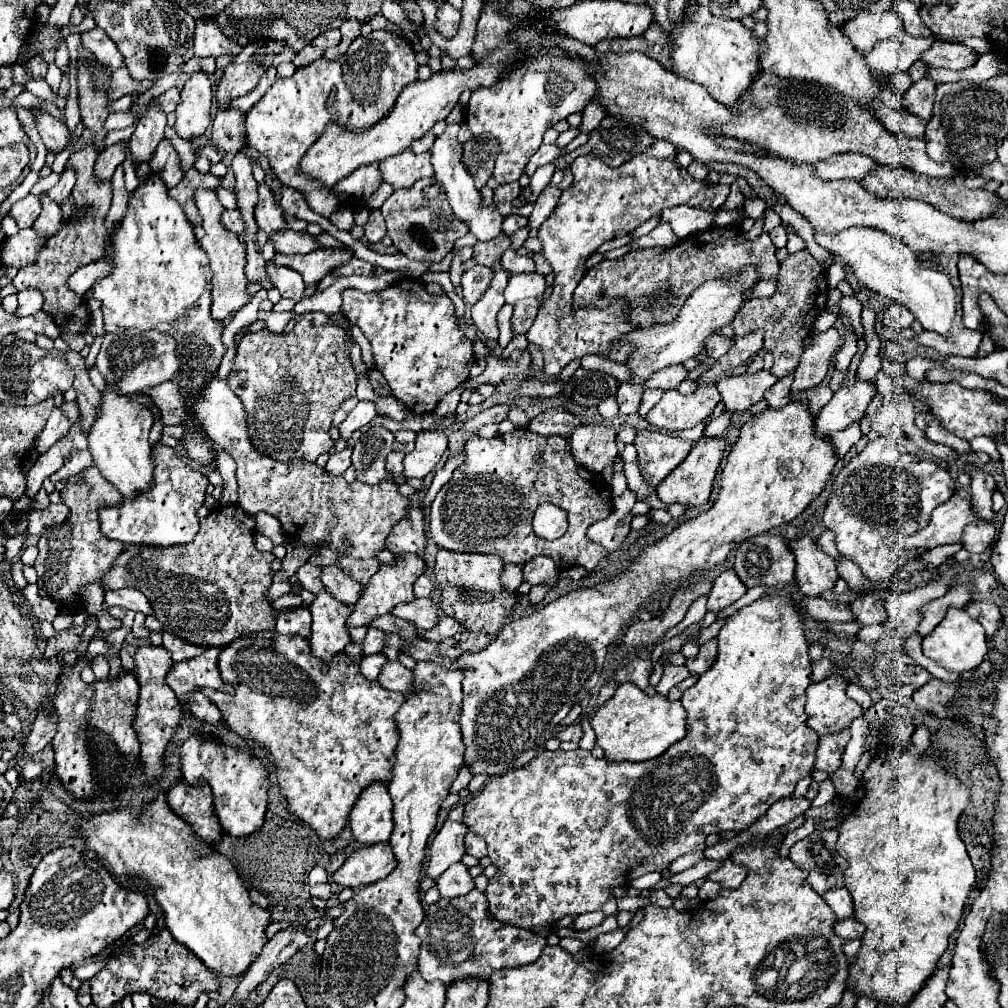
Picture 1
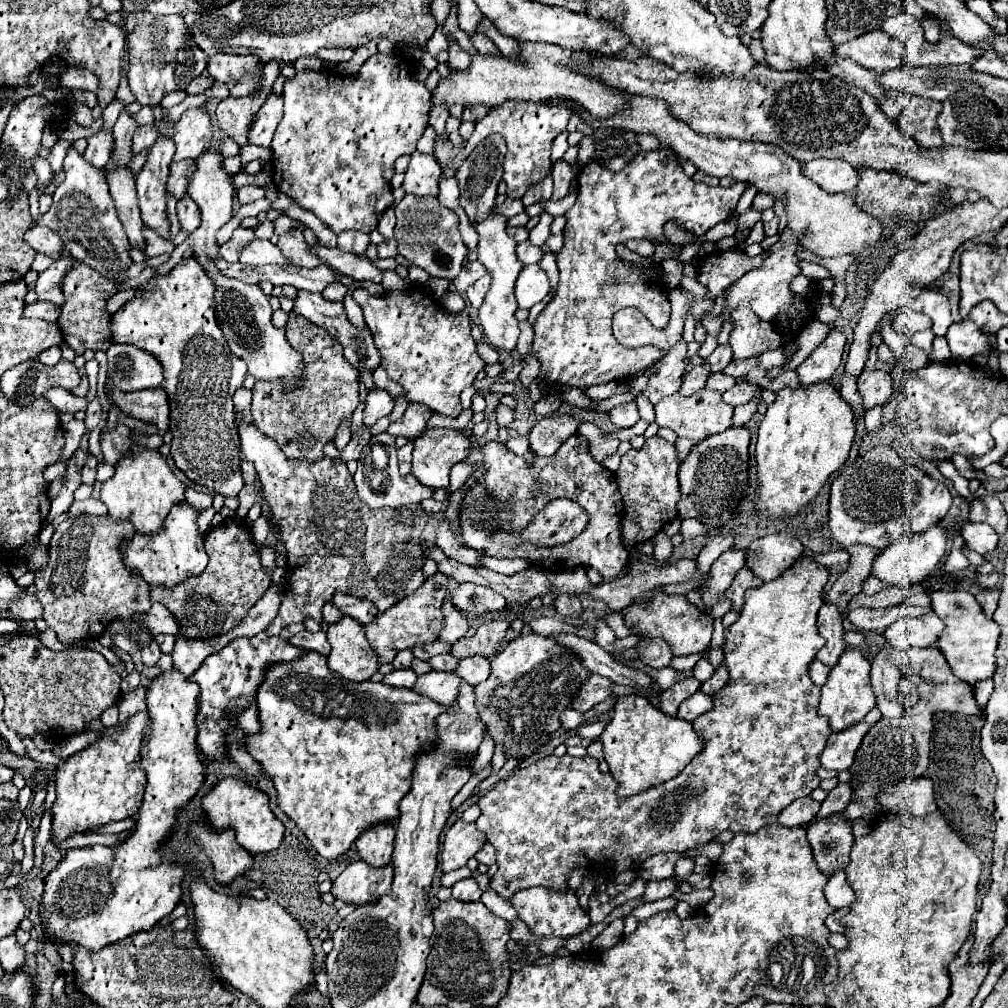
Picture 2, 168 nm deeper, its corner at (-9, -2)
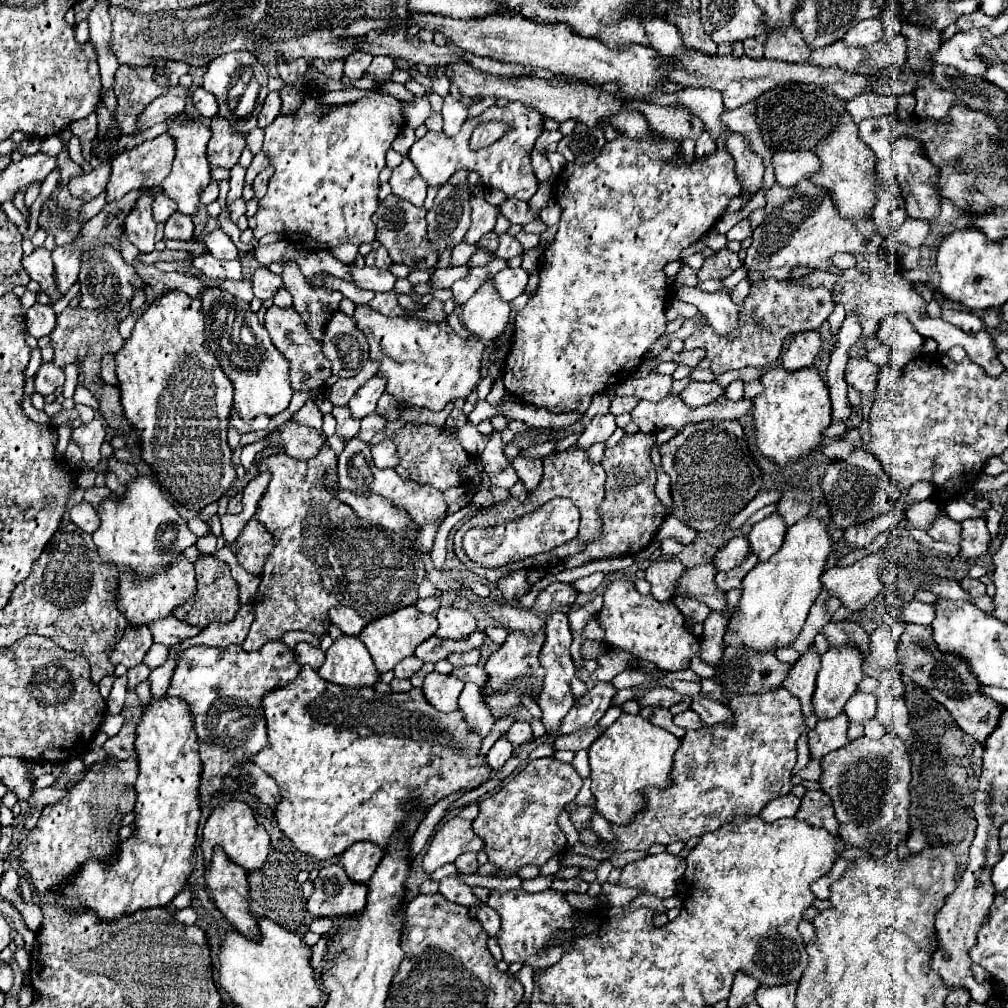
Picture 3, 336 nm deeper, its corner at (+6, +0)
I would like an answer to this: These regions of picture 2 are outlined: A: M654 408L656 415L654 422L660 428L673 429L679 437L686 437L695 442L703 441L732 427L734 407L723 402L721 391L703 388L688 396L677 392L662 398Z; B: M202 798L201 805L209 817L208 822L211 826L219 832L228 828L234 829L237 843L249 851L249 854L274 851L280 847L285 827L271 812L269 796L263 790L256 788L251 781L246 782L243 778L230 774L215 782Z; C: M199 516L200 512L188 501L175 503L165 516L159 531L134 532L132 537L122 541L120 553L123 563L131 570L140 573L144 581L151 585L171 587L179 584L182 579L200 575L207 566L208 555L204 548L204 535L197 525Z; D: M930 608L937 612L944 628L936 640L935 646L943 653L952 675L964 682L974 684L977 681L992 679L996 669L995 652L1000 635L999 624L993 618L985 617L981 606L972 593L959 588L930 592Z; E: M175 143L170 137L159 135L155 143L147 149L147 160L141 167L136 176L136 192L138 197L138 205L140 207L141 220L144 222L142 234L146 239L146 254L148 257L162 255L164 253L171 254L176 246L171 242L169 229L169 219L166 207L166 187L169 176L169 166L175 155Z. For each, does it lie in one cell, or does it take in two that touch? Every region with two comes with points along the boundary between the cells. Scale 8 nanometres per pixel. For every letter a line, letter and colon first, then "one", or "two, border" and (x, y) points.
A: one
B: one
C: one
D: one
E: two, border (144, 224), (152, 227), (163, 238), (170, 240)

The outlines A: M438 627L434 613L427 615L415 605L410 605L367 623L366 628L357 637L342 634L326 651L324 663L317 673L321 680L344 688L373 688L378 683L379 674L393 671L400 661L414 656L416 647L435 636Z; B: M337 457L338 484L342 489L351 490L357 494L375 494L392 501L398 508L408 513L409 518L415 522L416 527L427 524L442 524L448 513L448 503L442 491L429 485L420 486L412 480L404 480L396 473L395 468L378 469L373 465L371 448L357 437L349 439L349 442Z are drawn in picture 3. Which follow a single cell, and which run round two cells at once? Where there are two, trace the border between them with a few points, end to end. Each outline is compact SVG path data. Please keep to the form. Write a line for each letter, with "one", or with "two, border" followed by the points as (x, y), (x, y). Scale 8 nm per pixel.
A: two, border (359, 636), (358, 638), (373, 660), (373, 665), (378, 674)
B: one

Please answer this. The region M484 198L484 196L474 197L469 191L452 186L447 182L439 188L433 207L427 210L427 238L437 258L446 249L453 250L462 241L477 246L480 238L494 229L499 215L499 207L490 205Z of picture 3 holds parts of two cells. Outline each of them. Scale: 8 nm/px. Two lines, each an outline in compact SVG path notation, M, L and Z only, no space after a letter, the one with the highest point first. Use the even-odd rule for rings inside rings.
M445 182L445 185L439 188L438 194L433 202L433 207L427 210L427 238L437 258L446 249L453 250L456 245L463 241L464 236L466 236L469 225L471 225L470 196L469 191Z
M474 195L469 198L471 225L469 225L466 236L464 236L464 243L477 246L480 238L494 229L499 215L499 207L490 205L484 198L484 196L474 197Z

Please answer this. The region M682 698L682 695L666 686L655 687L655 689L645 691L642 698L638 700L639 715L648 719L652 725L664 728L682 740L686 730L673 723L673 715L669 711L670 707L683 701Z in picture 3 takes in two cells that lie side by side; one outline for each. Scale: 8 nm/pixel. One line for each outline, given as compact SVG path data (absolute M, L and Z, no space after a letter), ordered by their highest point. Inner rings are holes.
M655 687L655 689L645 691L642 698L638 700L640 706L660 706L670 709L676 703L683 701L683 696L669 689L668 687Z
M640 706L639 708L639 715L648 719L652 725L664 728L678 739L683 739L686 730L673 723L673 715L670 714L669 709L660 706Z

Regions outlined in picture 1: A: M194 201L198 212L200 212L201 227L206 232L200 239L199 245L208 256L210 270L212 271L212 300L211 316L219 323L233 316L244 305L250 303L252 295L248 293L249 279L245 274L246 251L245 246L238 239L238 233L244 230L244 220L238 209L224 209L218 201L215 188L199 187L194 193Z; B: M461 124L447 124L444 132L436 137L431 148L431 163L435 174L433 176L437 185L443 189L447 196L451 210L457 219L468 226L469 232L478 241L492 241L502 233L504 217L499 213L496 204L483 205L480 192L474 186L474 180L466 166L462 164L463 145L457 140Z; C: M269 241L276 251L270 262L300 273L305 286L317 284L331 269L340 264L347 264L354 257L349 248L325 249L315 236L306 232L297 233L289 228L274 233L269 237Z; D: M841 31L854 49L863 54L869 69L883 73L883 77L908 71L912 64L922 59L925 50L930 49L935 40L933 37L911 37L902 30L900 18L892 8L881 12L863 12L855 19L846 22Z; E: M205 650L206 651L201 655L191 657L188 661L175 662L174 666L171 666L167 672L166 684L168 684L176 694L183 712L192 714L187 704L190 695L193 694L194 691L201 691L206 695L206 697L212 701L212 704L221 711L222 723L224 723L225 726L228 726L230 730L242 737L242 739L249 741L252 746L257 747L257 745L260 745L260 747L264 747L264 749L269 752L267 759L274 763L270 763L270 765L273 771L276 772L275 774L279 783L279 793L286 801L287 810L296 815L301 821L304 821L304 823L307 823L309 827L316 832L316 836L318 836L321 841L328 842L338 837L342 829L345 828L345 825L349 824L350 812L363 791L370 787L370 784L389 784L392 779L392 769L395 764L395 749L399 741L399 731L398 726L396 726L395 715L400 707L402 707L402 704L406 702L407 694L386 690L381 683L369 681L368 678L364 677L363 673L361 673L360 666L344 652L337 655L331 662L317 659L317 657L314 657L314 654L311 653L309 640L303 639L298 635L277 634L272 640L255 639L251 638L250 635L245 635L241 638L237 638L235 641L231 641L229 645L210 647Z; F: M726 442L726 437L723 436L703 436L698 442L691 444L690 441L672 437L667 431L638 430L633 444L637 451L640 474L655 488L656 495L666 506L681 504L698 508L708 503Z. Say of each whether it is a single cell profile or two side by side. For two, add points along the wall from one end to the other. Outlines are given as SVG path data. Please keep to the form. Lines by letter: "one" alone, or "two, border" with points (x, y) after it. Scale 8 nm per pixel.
A: two, border (225, 209), (220, 220), (230, 233), (234, 233), (237, 236)
B: one
C: two, border (322, 248), (320, 247), (305, 253), (284, 254), (276, 252)
D: two, border (901, 31), (889, 38), (879, 40), (863, 54)
E: two, border (222, 647), (217, 665), (221, 677), (233, 687), (233, 692), (210, 687), (200, 690)
F: two, border (693, 444), (681, 463), (656, 488)

